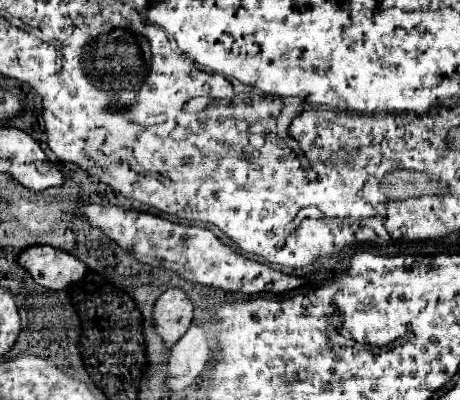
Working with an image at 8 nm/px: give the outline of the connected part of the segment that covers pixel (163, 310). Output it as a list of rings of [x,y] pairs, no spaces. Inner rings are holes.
[[[180,287],[166,289],[154,305],[154,323],[168,345],[176,343],[192,323],[192,301]]]

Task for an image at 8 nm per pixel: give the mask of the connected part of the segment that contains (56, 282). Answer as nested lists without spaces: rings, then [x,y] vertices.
[[[32,245],[24,249],[18,255],[18,263],[30,271],[38,285],[52,291],[76,285],[88,271],[88,265],[76,255],[50,245]]]

